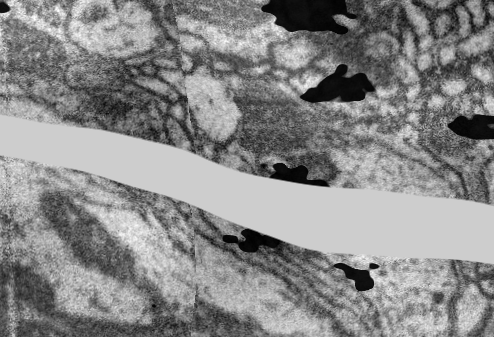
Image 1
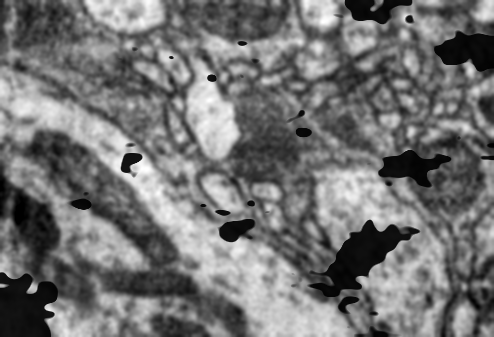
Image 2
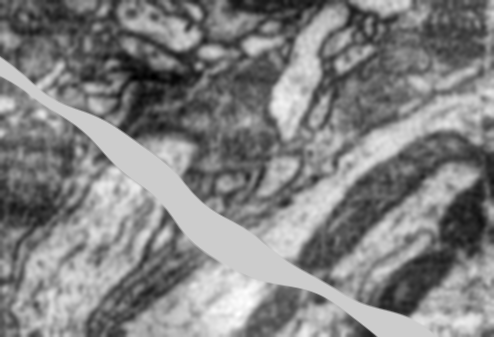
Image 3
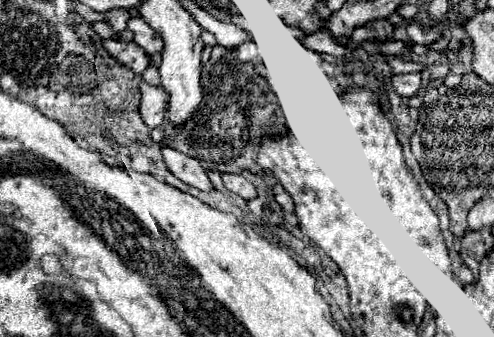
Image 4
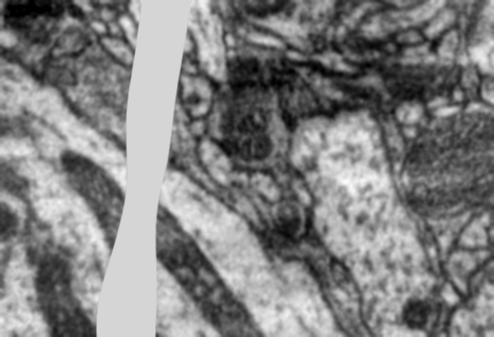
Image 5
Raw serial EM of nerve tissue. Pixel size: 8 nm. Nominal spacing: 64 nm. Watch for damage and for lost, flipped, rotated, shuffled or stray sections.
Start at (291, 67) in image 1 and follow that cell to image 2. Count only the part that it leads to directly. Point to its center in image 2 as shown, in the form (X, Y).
(324, 57)

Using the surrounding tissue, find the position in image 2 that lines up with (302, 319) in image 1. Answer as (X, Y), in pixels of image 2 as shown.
(299, 298)

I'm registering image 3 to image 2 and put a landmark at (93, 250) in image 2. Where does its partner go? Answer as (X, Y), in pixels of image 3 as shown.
(401, 238)

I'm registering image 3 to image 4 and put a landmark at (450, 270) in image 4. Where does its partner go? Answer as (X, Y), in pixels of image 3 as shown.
(16, 310)

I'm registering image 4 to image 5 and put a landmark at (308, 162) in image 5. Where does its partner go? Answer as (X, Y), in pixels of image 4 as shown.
(274, 163)

